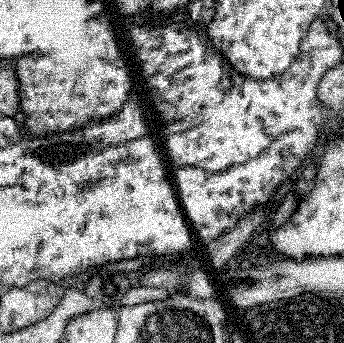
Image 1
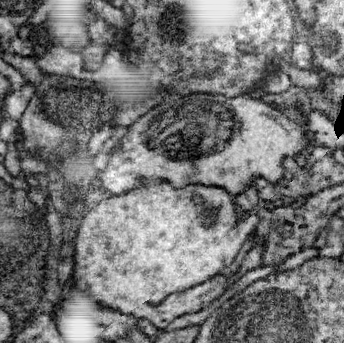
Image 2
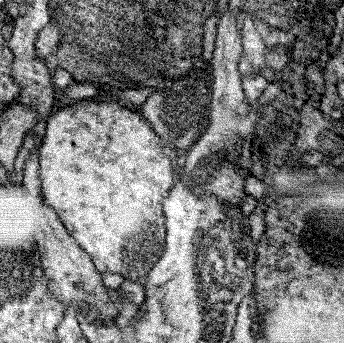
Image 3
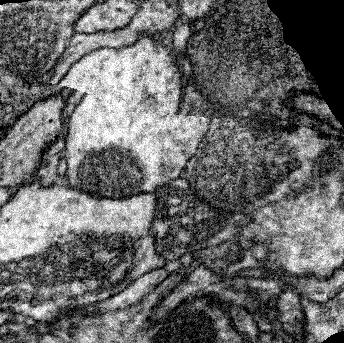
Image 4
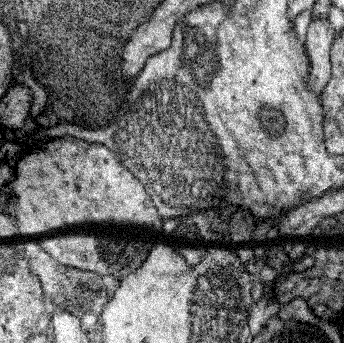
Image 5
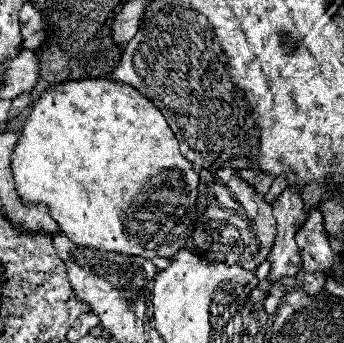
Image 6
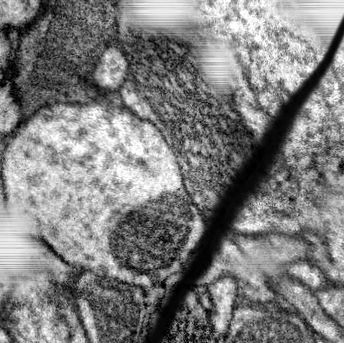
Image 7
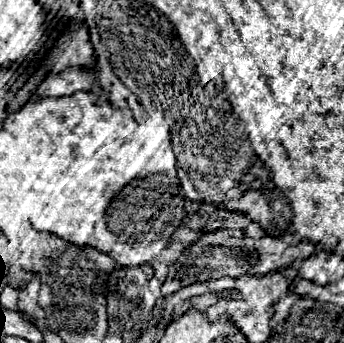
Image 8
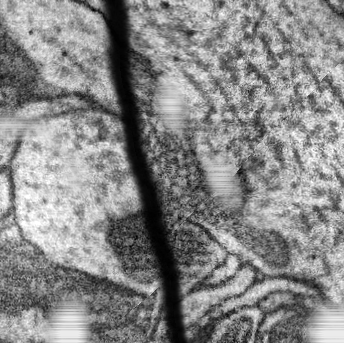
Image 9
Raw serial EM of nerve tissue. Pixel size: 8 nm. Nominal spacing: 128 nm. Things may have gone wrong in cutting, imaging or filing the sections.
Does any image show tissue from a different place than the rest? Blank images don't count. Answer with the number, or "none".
1

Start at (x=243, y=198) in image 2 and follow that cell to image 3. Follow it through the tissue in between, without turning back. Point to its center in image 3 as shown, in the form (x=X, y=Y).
(x=132, y=292)

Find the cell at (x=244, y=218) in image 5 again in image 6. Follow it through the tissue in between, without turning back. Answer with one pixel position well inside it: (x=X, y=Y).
(x=259, y=181)

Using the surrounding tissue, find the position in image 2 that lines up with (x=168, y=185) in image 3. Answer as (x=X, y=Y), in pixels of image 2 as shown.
(x=144, y=195)

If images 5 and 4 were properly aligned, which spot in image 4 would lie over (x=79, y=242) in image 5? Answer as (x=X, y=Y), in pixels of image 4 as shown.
(x=86, y=123)

